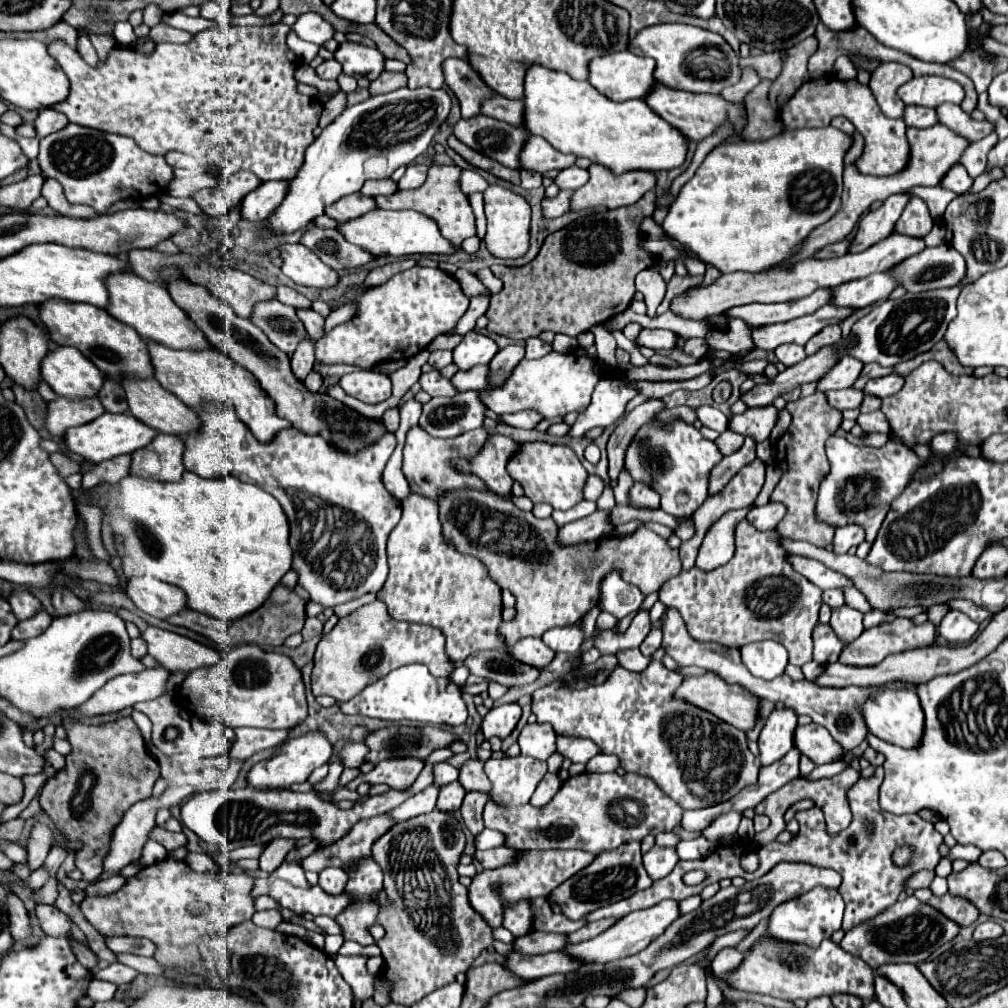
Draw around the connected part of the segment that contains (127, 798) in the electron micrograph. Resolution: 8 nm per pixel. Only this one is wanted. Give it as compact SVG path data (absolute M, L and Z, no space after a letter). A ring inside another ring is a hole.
M130 717L118 719L114 723L104 723L104 725L98 725L98 727L84 725L84 723L72 721L72 719L64 719L64 729L68 733L68 741L72 745L72 753L66 757L66 767L60 769L56 773L56 777L52 777L42 787L42 791L40 791L40 805L48 813L52 825L60 833L64 833L64 837L68 841L82 843L82 847L74 851L74 861L76 861L76 867L84 875L82 879L92 883L102 873L102 859L106 857L106 849L110 845L112 831L120 823L122 815L134 803L150 797L154 783L160 779L160 765L158 765L158 761L154 757L150 757L146 753L146 745L144 745L144 741L140 737L140 731L138 731L136 723Z

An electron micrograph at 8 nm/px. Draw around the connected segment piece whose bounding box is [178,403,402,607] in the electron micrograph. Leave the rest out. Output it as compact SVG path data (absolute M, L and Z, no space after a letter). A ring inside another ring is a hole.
M204 403L202 407L194 407L194 413L198 415L200 419L200 429L198 431L192 431L192 433L186 433L186 435L178 435L182 441L184 441L184 467L188 471L194 471L196 475L202 475L202 477L222 477L222 475L232 475L236 479L242 479L244 483L252 483L252 485L258 485L260 489L264 489L266 493L270 493L284 509L288 521L290 521L290 545L292 545L292 551L294 551L294 563L292 563L292 569L300 573L300 579L298 583L310 593L310 599L316 601L316 603L322 603L324 607L336 607L340 603L346 603L346 601L352 601L364 593L378 593L388 577L388 563L386 563L386 539L388 539L388 533L390 533L390 527L394 527L398 521L400 521L400 515L402 515L402 509L400 509L400 501L394 499L388 489L384 487L382 483L382 471L396 447L396 435L392 433L386 433L378 443L372 443L370 447L362 447L362 451L358 453L346 453L346 451L340 451L338 447L334 447L332 443L328 443L326 439L322 439L322 435L306 435L294 427L290 427L290 431L280 431L278 433L278 439L274 439L274 443L258 443L252 435L252 431L238 419L234 407L226 407L226 405L214 405L214 403Z

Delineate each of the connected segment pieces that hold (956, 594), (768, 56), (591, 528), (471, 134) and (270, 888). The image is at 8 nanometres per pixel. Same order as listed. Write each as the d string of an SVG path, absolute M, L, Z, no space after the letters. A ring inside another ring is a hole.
M778 537L778 543L790 553L790 555L802 555L802 557L810 557L816 559L820 563L824 563L826 567L830 567L832 571L838 571L842 575L846 575L852 585L868 599L872 609L878 611L894 611L900 607L932 607L936 603L946 603L950 599L970 599L976 605L982 605L982 589L986 585L984 579L976 579L976 577L962 577L962 579L946 579L944 575L918 575L918 573L906 573L906 571L882 571L880 567L870 567L870 563L866 563L864 559L856 557L856 555L834 555L832 551L826 551L822 547L814 547L812 543L806 541L792 541L786 537Z
M770 51L770 53L760 53L760 55L750 55L740 59L740 67L752 67L760 79L774 81L782 73L782 51Z
M594 511L592 515L566 523L558 529L560 545L578 545L580 541L594 541L612 535L614 527L608 523L608 511Z
M474 115L474 119L460 119L454 125L454 135L474 151L514 169L522 169L520 151L528 139L524 127L516 127L486 115Z
M284 861L280 865L278 871L266 875L266 877L256 877L254 881L254 887L250 891L250 897L256 899L260 895L268 895L272 897L280 909L290 909L292 913L296 915L304 915L304 913L312 913L312 915L328 915L328 917L336 917L338 913L342 913L346 909L346 905L350 903L350 897L346 893L342 895L328 895L322 891L320 885L310 885L304 877L304 869L296 863L290 863L290 861Z

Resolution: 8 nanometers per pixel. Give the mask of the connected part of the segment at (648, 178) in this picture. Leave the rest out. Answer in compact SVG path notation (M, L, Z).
M590 165L590 181L576 189L572 195L572 209L584 209L602 205L606 209L618 209L622 205L636 203L646 191L656 187L656 175L652 171L626 171L614 175L602 165Z

